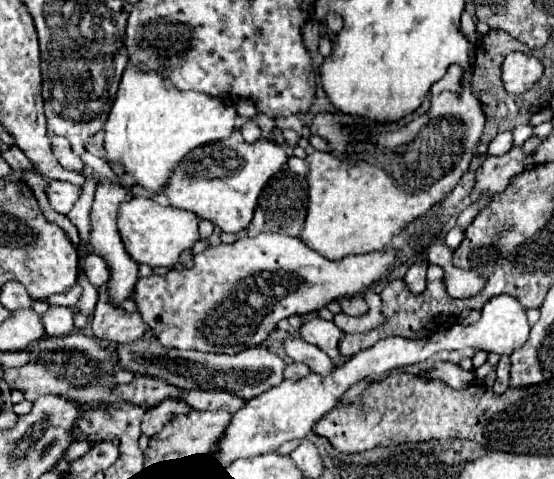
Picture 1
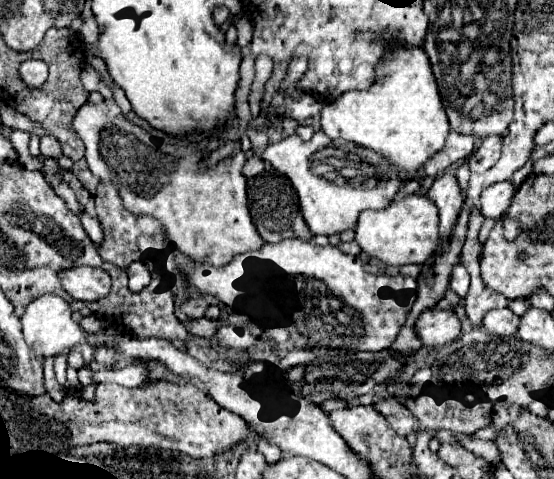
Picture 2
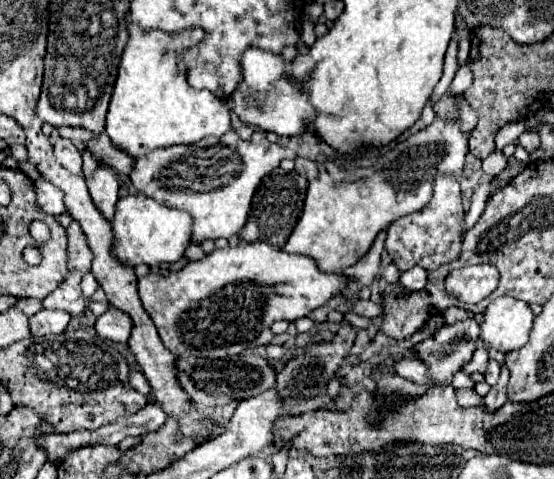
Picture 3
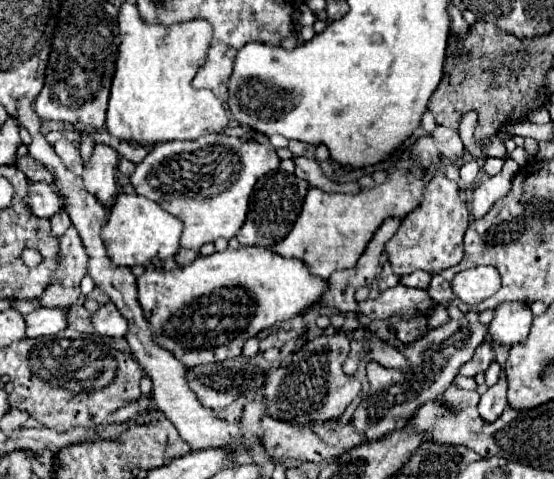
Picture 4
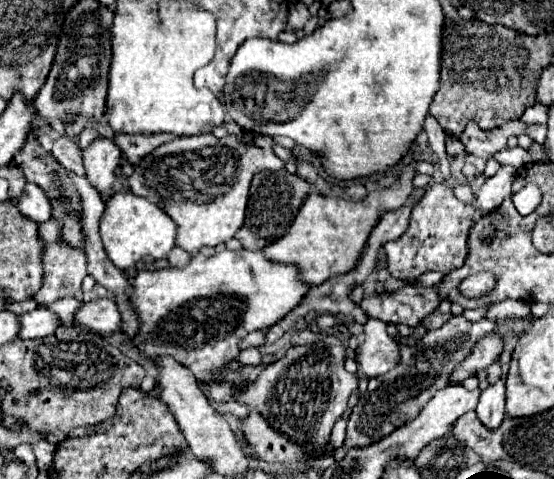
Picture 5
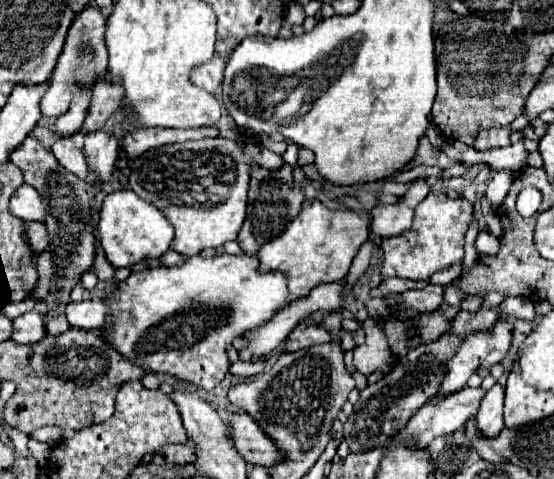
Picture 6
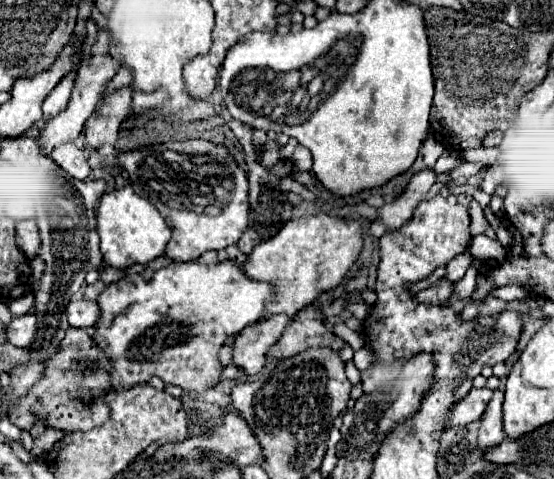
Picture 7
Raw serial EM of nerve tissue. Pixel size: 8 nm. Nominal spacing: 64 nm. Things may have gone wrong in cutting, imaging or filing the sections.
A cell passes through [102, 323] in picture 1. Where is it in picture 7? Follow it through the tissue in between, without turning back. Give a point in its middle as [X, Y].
[82, 314]

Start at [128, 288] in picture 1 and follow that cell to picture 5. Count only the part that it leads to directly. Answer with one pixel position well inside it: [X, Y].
[103, 156]

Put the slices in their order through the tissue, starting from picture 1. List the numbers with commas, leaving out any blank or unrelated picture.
1, 2, 3, 4, 5, 6, 7

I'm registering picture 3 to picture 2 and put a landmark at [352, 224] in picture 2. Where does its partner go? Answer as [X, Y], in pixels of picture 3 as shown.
[201, 224]

